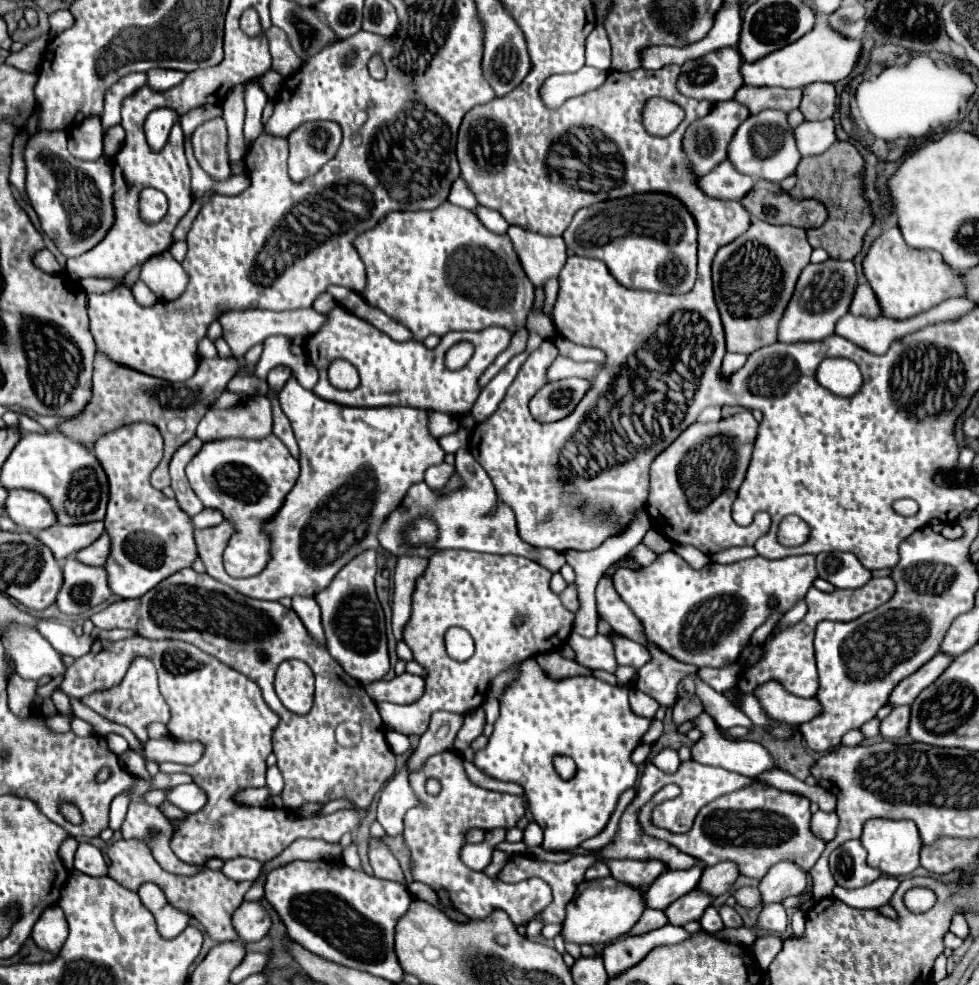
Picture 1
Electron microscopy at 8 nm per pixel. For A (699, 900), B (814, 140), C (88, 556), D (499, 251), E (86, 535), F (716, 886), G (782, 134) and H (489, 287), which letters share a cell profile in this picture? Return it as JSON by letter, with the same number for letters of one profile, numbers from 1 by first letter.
{"A":1,"B":2,"C":3,"D":4,"E":5,"F":6,"G":7,"H":4}

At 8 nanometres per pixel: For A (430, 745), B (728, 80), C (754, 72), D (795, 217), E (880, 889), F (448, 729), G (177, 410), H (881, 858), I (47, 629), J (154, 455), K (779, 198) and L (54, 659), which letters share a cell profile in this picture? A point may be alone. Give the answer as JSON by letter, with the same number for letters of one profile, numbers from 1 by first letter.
{"A":1,"B":2,"C":3,"D":4,"E":5,"F":1,"G":6,"H":7,"I":8,"J":9,"K":4,"L":10}

